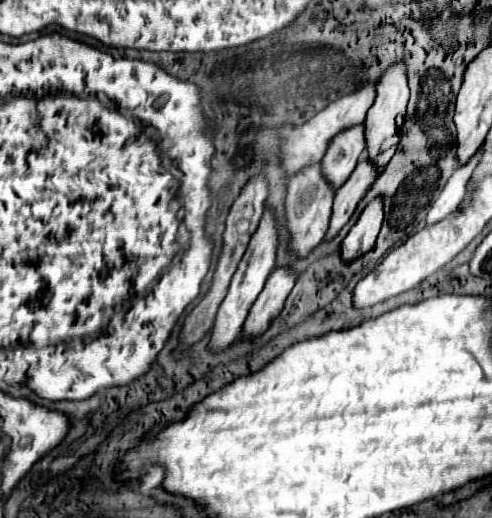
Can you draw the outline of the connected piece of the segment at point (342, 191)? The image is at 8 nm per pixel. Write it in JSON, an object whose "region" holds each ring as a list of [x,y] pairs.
{"region":[[[367,154],[357,162],[353,174],[347,178],[347,182],[343,184],[343,188],[339,188],[335,192],[335,202],[333,202],[333,214],[331,214],[331,226],[325,234],[325,240],[331,240],[351,218],[351,214],[355,212],[357,204],[361,202],[361,198],[369,192],[371,184],[379,178],[379,174],[375,174],[375,166],[371,166],[371,162],[367,162]]]}

